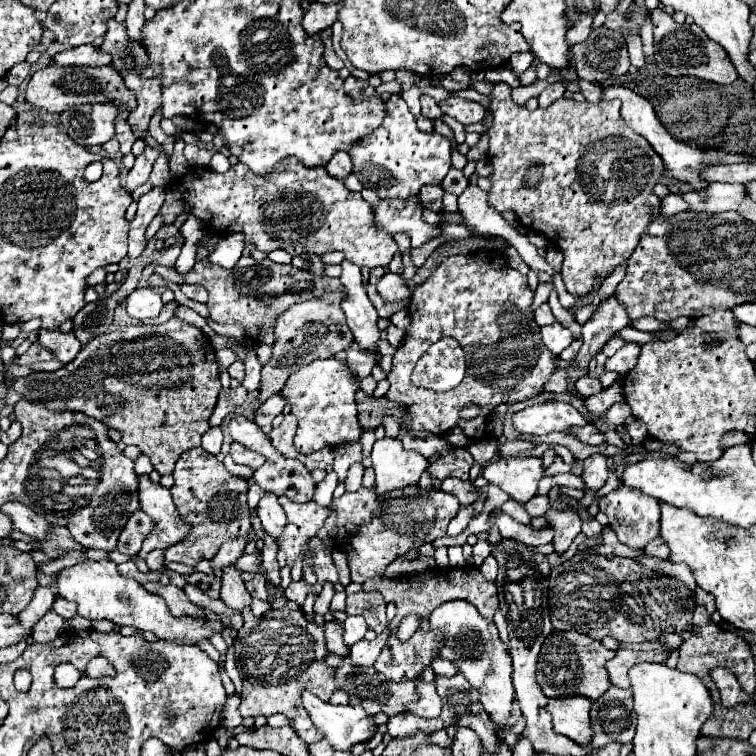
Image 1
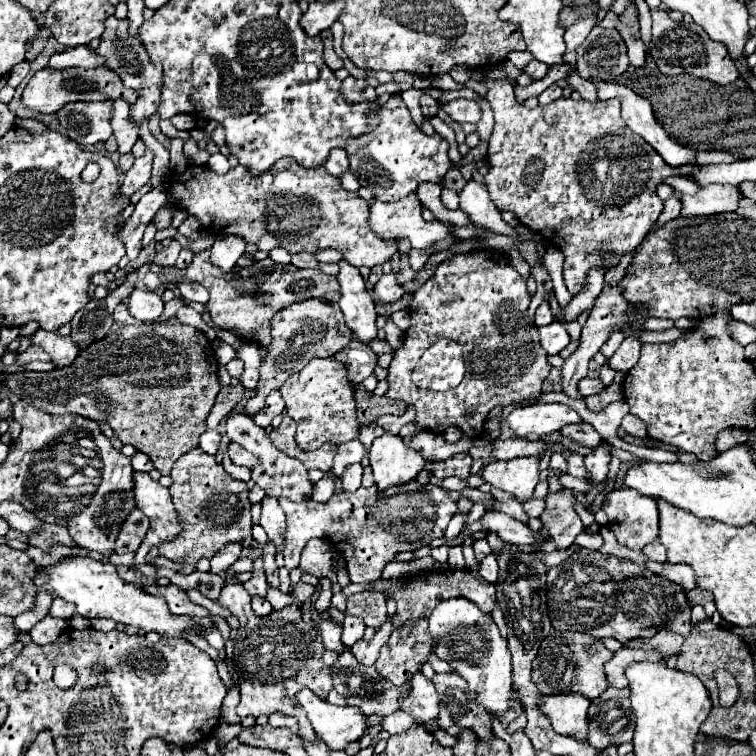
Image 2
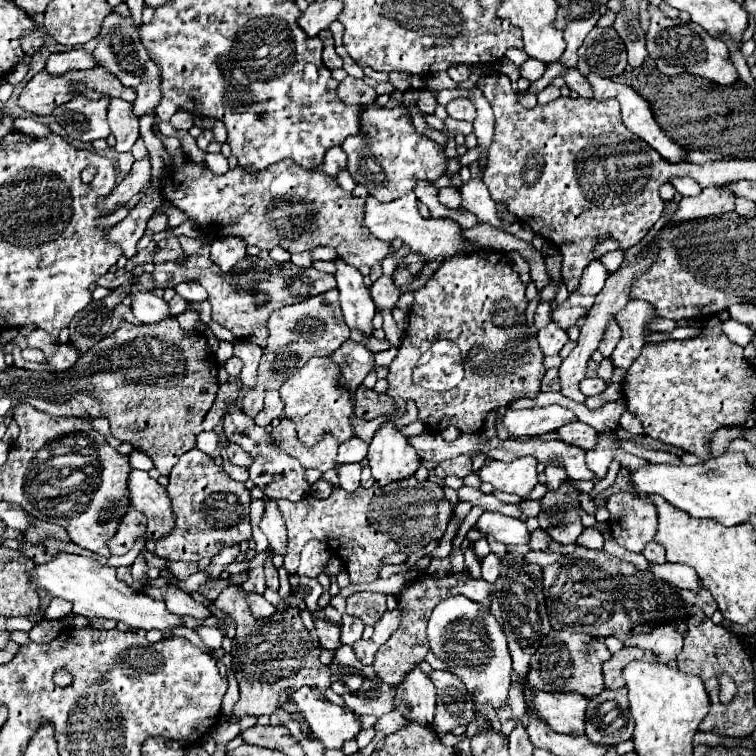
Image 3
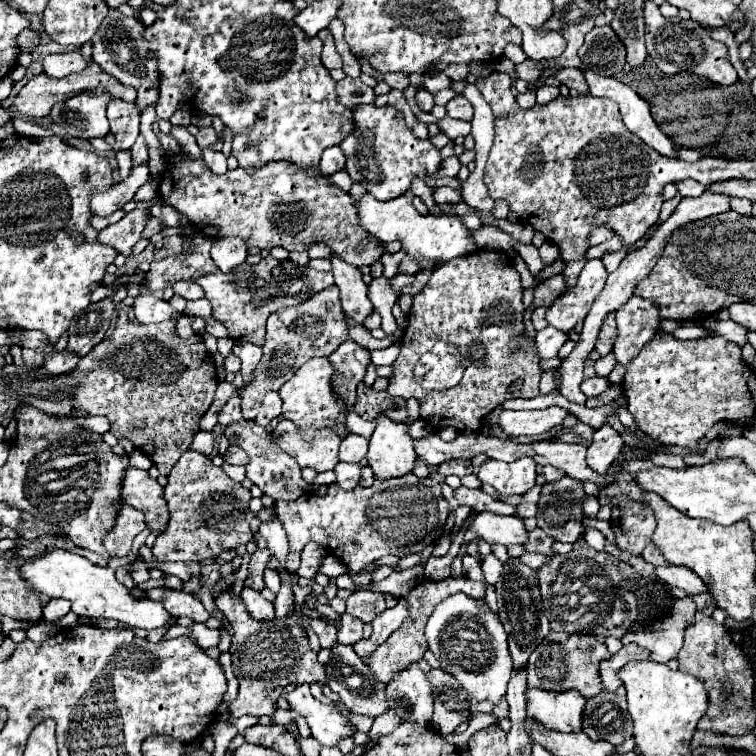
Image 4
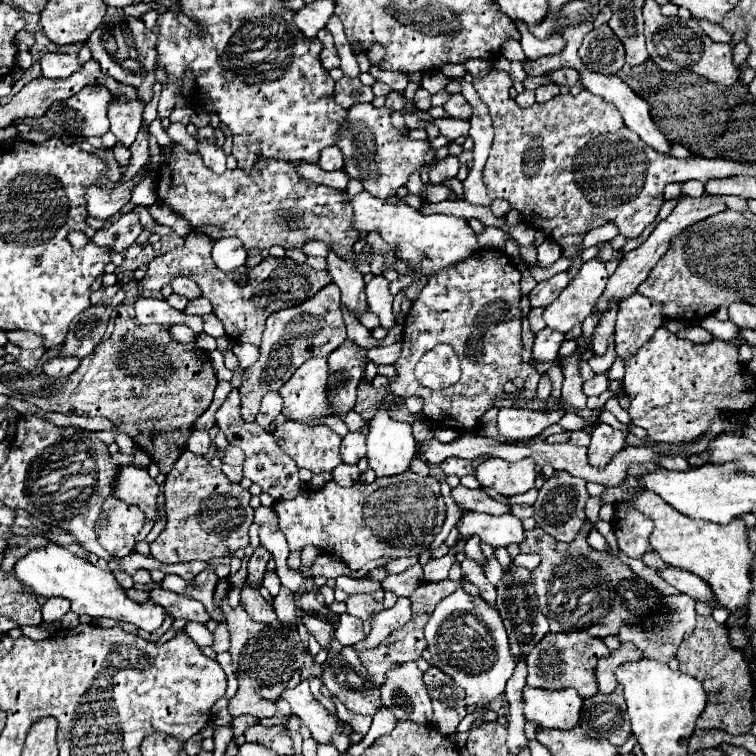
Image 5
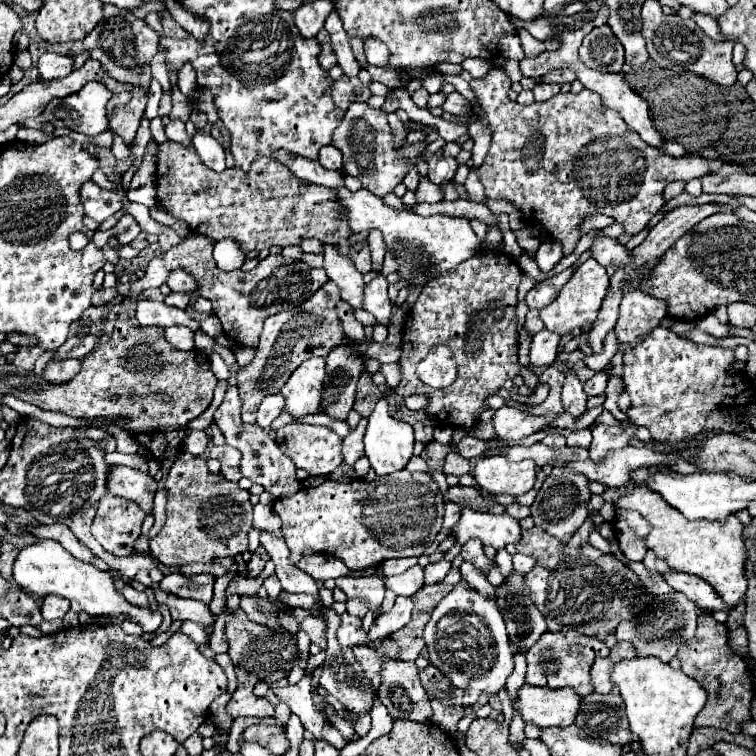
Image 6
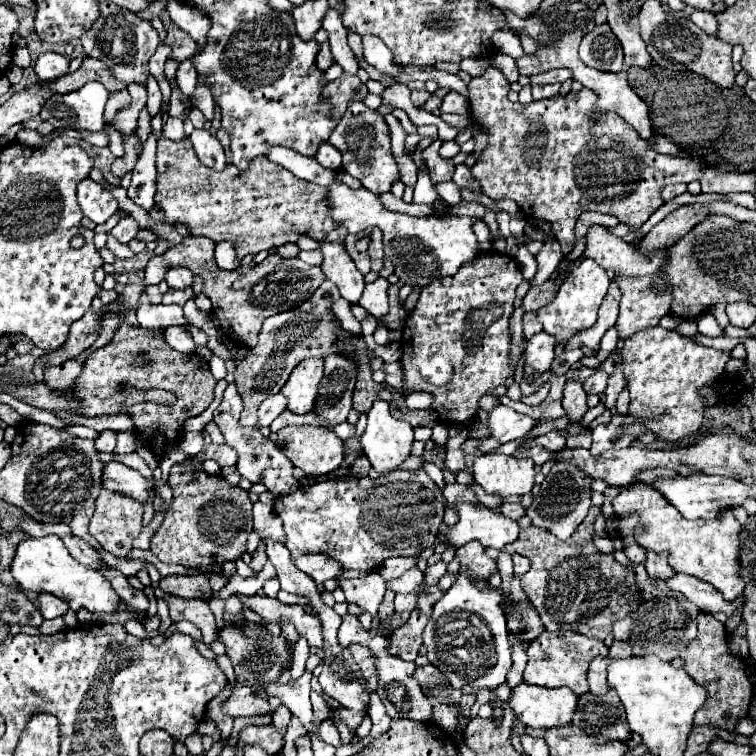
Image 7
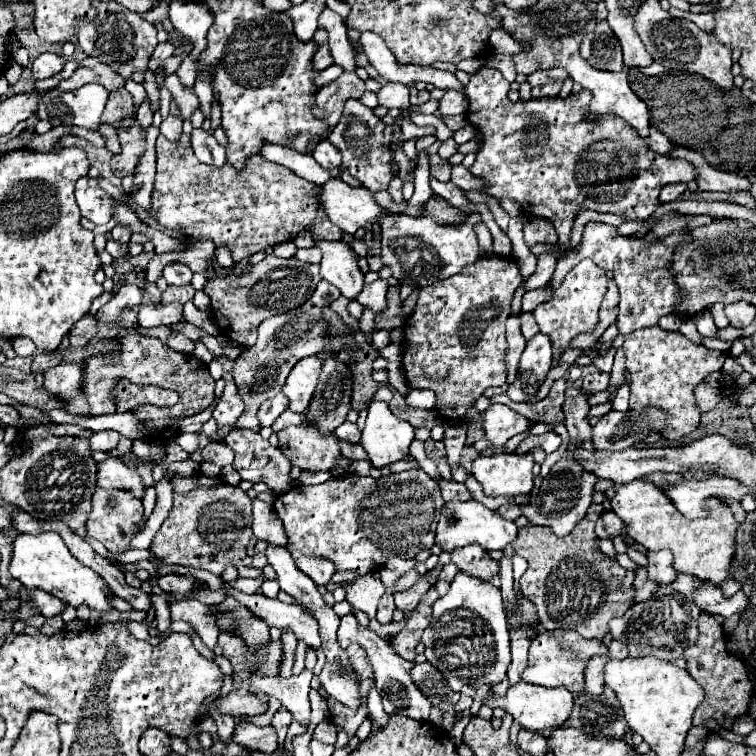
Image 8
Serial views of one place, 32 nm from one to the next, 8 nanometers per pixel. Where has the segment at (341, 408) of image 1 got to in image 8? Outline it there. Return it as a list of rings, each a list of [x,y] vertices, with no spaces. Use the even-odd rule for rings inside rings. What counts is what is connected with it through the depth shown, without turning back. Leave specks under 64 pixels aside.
[[[306,356],[288,374],[286,384],[282,386],[282,392],[284,396],[288,396],[292,412],[304,412],[308,408],[312,392],[318,384],[320,368],[322,368],[320,356]]]

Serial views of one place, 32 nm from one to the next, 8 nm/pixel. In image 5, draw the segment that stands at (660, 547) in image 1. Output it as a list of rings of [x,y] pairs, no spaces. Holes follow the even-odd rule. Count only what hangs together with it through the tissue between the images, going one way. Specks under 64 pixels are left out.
[[[648,550],[648,552],[644,554],[642,562],[644,562],[648,568],[656,568],[656,570],[664,570],[664,568],[668,568],[668,566],[664,564],[664,560],[660,560],[660,558],[656,556],[654,550]]]

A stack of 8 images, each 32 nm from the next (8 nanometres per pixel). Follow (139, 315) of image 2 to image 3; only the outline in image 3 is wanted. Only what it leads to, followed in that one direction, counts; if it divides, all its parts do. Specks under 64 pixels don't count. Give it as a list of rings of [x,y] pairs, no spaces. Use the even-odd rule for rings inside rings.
[[[152,292],[132,294],[132,312],[140,324],[152,324],[170,316],[170,306]]]

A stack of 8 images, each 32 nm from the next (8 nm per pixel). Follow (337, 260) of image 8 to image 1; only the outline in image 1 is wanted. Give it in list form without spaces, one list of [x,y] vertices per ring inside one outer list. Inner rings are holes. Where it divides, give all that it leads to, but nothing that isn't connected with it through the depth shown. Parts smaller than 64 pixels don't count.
[[[344,260],[340,266],[342,266],[340,282],[344,286],[342,292],[346,296],[340,306],[346,314],[346,322],[348,322],[350,330],[354,332],[356,342],[362,348],[372,350],[380,338],[380,330],[376,326],[376,322],[378,322],[376,308],[364,290],[360,268],[350,264],[348,260]]]

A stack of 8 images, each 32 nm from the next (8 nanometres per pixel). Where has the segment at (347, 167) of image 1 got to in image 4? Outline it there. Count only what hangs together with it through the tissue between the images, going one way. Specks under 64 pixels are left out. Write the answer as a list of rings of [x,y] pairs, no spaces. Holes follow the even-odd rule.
[[[332,146],[332,148],[326,148],[324,154],[322,154],[322,160],[320,160],[320,172],[322,174],[332,174],[332,172],[338,172],[344,168],[344,154],[338,146]]]

